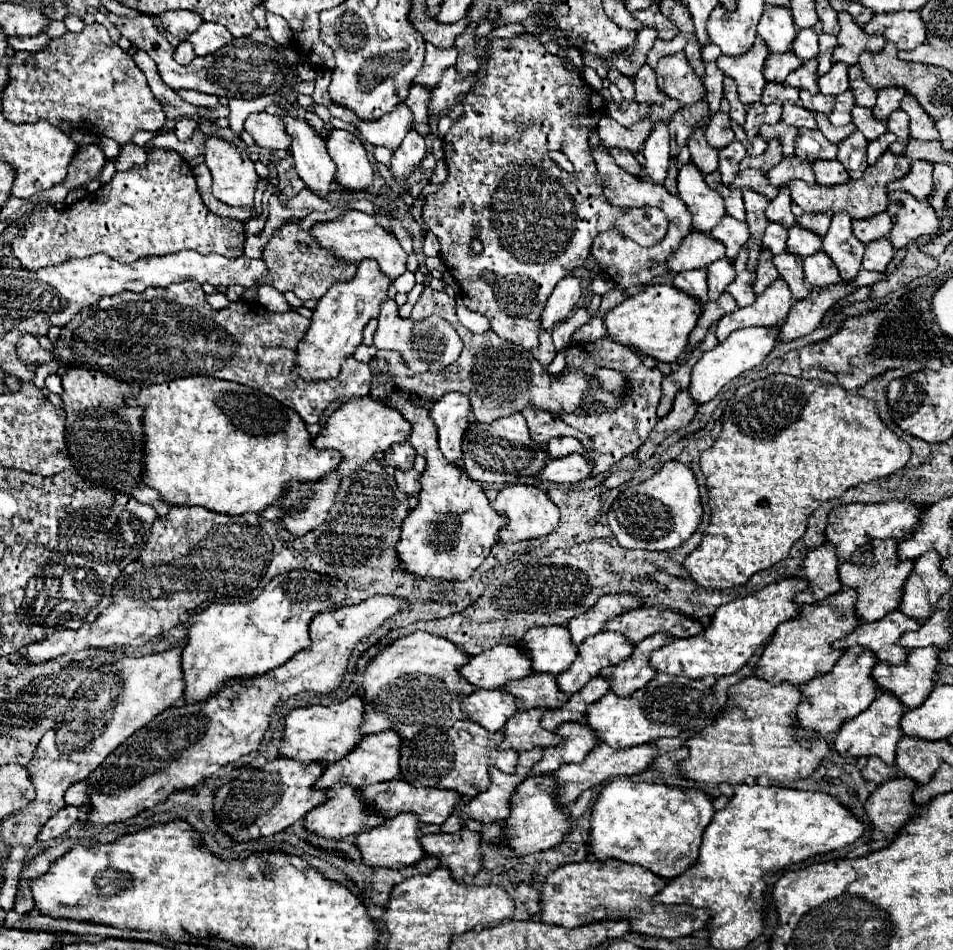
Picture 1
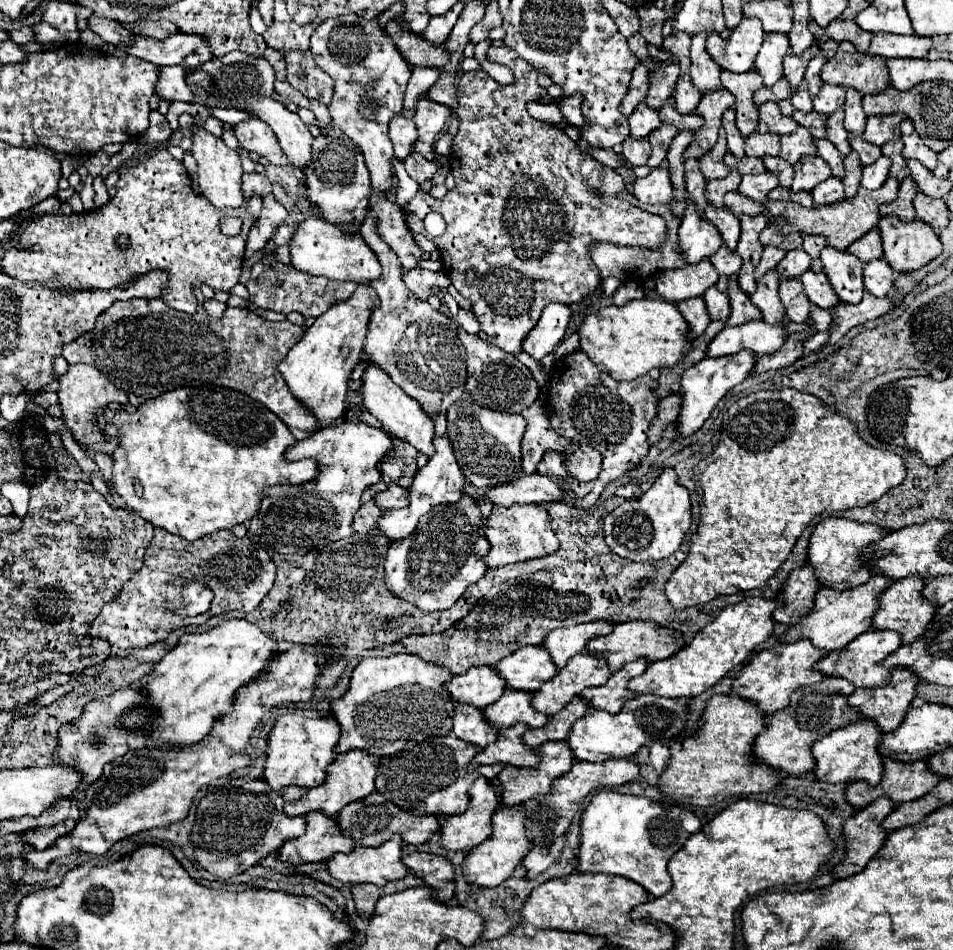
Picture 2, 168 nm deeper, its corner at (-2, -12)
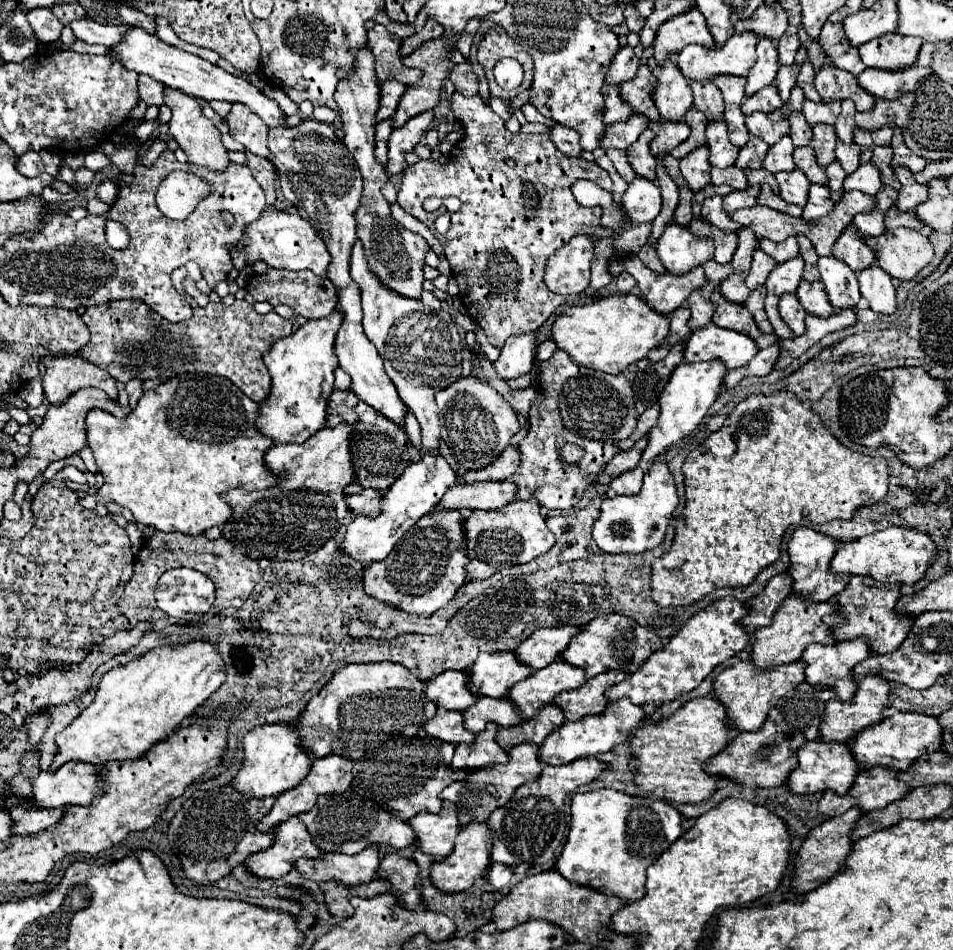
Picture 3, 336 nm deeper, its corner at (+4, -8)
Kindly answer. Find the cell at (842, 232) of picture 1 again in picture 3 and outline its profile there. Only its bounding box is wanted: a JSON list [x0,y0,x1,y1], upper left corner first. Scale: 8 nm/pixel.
[818,257,860,309]

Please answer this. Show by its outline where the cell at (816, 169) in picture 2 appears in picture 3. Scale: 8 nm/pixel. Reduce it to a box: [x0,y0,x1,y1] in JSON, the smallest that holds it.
[774,171,808,207]

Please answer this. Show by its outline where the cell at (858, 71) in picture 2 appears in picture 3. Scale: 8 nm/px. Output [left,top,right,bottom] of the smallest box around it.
[814,63,876,111]

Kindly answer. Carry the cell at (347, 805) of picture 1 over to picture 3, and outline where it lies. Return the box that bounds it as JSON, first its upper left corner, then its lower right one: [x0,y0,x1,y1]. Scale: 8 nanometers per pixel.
[246,817,320,879]

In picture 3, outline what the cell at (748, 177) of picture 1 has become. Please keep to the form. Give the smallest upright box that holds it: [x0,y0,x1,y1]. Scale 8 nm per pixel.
[702,197,740,233]

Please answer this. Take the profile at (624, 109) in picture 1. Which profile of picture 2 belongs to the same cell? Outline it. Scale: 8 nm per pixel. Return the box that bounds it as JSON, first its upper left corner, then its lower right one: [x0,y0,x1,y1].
[622,137,650,167]

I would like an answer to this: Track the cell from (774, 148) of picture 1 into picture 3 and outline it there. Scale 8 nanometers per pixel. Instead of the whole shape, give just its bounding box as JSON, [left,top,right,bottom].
[722,187,760,213]

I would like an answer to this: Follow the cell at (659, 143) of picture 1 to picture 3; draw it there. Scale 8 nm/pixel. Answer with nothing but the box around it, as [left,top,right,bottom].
[622,179,662,223]

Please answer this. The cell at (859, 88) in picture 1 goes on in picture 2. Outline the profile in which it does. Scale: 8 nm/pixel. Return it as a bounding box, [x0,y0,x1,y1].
[844,87,866,135]

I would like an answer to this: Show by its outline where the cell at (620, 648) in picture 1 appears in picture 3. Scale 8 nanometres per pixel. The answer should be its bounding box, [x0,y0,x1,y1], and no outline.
[508,661,586,719]

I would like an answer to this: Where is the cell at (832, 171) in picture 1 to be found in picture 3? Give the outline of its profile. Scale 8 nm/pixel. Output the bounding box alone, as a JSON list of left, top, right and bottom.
[802,185,834,221]

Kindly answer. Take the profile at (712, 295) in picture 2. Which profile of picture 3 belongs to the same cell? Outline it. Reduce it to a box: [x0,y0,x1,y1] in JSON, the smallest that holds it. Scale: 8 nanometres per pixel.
[688,291,712,329]

